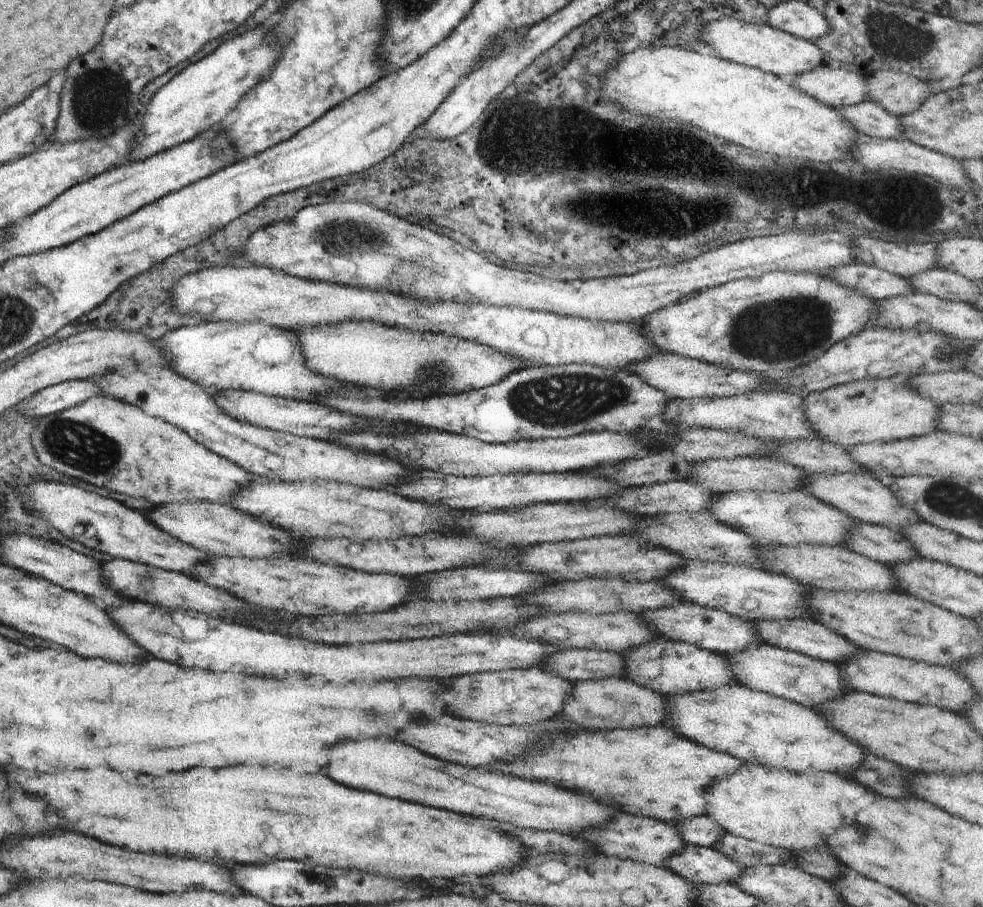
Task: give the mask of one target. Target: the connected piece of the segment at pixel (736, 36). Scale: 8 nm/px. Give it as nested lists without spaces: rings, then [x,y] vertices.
[[[724,18],[720,22],[710,22],[702,32],[700,40],[709,44],[724,60],[756,67],[765,73],[772,73],[785,79],[810,71],[811,68],[816,68],[825,62],[821,48],[812,41],[792,36],[762,21],[747,23],[735,18]]]

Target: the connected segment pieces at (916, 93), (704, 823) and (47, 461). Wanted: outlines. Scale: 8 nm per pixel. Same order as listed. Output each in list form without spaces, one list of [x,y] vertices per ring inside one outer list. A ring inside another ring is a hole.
[[[880,69],[865,79],[868,100],[899,117],[915,111],[932,96],[930,84],[900,71]]]
[[[700,815],[685,820],[679,826],[681,837],[686,844],[712,847],[724,833],[723,828],[708,815]]]
[[[105,394],[37,419],[32,442],[44,466],[100,488],[146,498],[154,507],[182,501],[229,504],[254,476],[192,440],[180,427],[148,416],[140,407]]]

